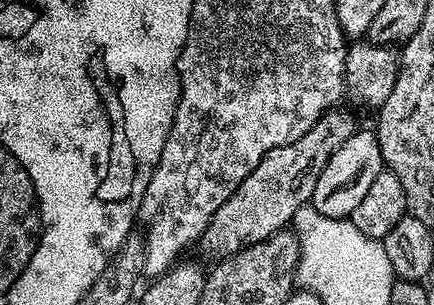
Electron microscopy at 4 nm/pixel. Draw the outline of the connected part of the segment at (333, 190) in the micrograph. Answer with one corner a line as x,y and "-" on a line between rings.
355,128
354,133
348,135
348,139
344,139
336,151
332,151
328,163
324,163
324,171
320,171
320,179
316,179
316,191
310,196
310,204
320,211
320,215
349,218
350,213
356,211
358,204
363,201
368,187
372,187
376,175
383,171
377,132
373,128

